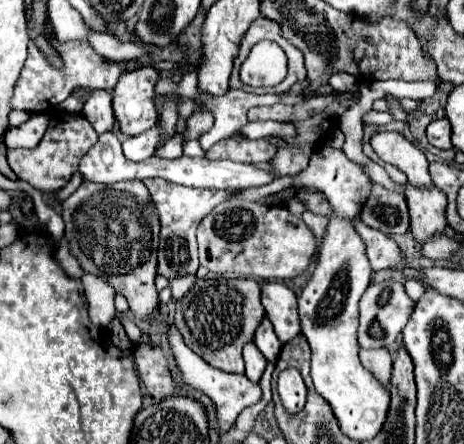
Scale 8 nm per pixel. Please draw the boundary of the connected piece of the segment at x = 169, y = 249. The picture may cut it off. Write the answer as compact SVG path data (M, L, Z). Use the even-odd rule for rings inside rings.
M145 179L143 185L149 189L151 199L159 211L159 253L157 253L157 275L165 279L177 279L185 275L195 275L199 269L197 259L197 241L195 241L195 229L215 205L227 201L231 197L231 191L219 191L219 189L195 189L195 187L181 187L177 183L169 183L165 179Z

